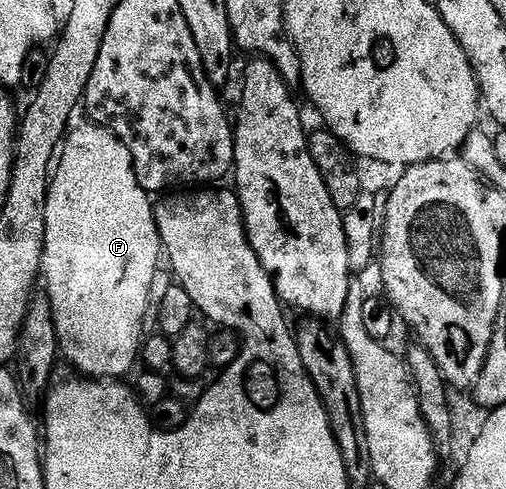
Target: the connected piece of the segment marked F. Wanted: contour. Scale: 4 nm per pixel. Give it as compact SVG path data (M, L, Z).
M83 121L83 124L78 127L78 125L72 126L70 128L69 134L64 138L61 144L61 150L57 155L57 166L53 171L53 178L51 180L51 188L49 189L49 193L47 194L47 208L45 209L45 245L43 246L43 266L41 268L41 279L42 282L47 282L47 291L45 291L45 297L51 303L51 316L55 318L55 332L57 333L57 337L59 338L59 350L61 352L62 358L64 360L68 359L69 362L72 363L73 366L76 367L78 374L83 377L90 377L96 381L119 381L124 377L123 375L127 375L131 370L134 369L135 363L137 367L137 360L141 355L141 344L144 342L145 336L143 333L143 322L145 321L145 309L149 305L149 289L153 285L153 277L160 270L159 267L159 259L161 263L161 244L159 242L159 230L157 229L157 221L155 220L155 208L153 206L153 199L148 192L143 191L141 189L141 185L137 181L137 177L135 176L135 166L133 165L133 161L131 160L131 154L129 153L129 149L126 145L124 145L121 140L119 140L112 131L107 130L106 127L101 127L97 123L93 123L90 121Z

